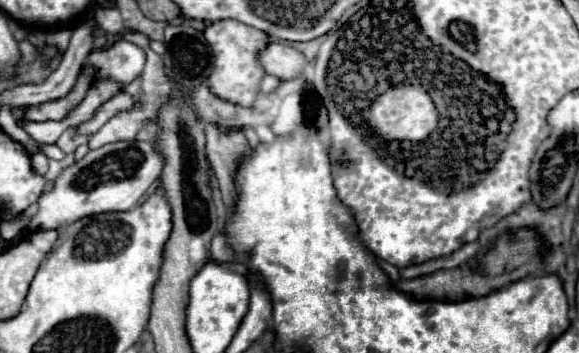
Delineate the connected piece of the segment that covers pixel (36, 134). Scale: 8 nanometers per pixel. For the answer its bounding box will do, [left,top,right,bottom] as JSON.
[23,121,67,143]

